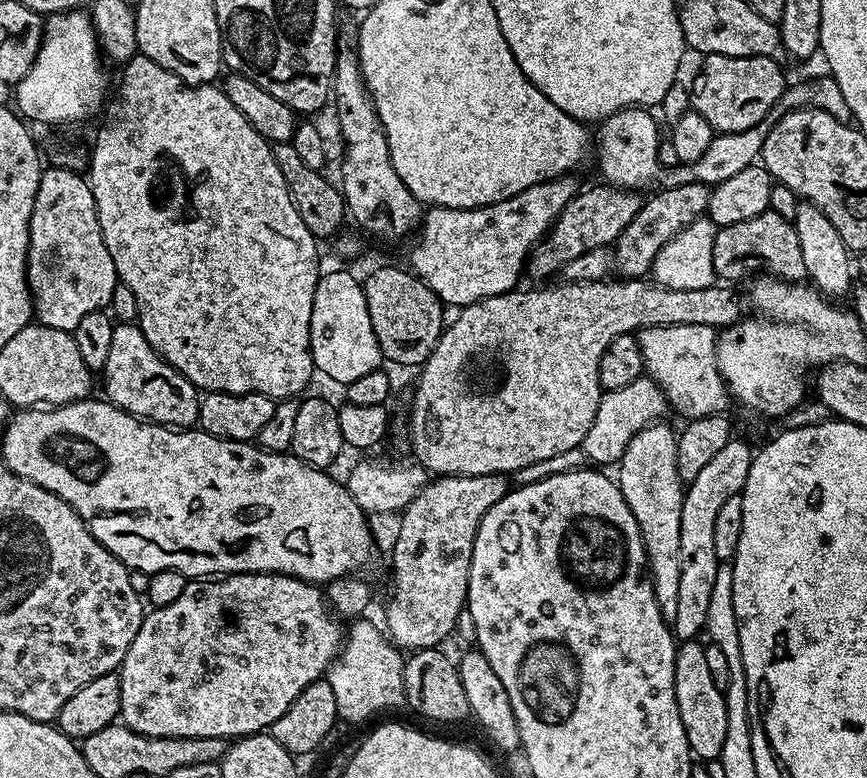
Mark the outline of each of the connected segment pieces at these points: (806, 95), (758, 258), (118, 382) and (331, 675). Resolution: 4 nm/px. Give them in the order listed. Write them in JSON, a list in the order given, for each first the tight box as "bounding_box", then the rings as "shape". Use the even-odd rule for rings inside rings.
[{"bounding_box":[659,75,851,188],"shape":[[[824,75],[824,78],[818,80],[808,80],[800,82],[794,86],[787,85],[782,94],[782,98],[778,100],[766,112],[766,117],[757,125],[752,126],[749,130],[736,132],[724,132],[715,135],[709,148],[702,154],[702,158],[698,158],[697,162],[688,164],[678,164],[676,167],[668,167],[663,169],[659,175],[659,185],[663,188],[673,188],[674,186],[689,185],[690,182],[698,181],[702,184],[715,186],[721,184],[731,177],[744,170],[746,166],[755,163],[759,159],[762,146],[765,144],[767,134],[788,112],[793,112],[800,108],[816,108],[830,114],[834,118],[847,123],[851,119],[851,112],[846,100],[842,95],[842,90],[831,75]]]},{"bounding_box":[714,210,807,282],"shape":[[[771,210],[758,214],[756,218],[746,218],[746,222],[734,222],[734,226],[716,229],[714,270],[724,282],[763,272],[793,282],[803,281],[807,277],[806,265],[802,262],[801,243],[798,242],[798,232],[793,221]]]},{"bounding_box":[102,323,201,430],"shape":[[[139,323],[116,324],[110,341],[110,355],[102,369],[104,392],[109,404],[139,416],[150,424],[163,424],[173,430],[188,430],[200,419],[201,393],[177,370],[155,352],[142,334]]]},{"bounding_box":[326,618,405,724],"shape":[[[368,618],[351,621],[349,630],[342,640],[342,647],[332,667],[326,673],[330,690],[334,690],[334,702],[338,702],[338,717],[360,724],[371,718],[375,712],[396,708],[405,703],[404,661],[401,649],[388,639],[385,629],[379,623],[371,624]]]}]

